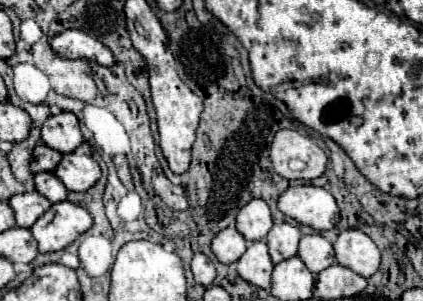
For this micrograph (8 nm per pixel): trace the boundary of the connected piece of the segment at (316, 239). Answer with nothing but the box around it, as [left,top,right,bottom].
[298,234,334,274]

